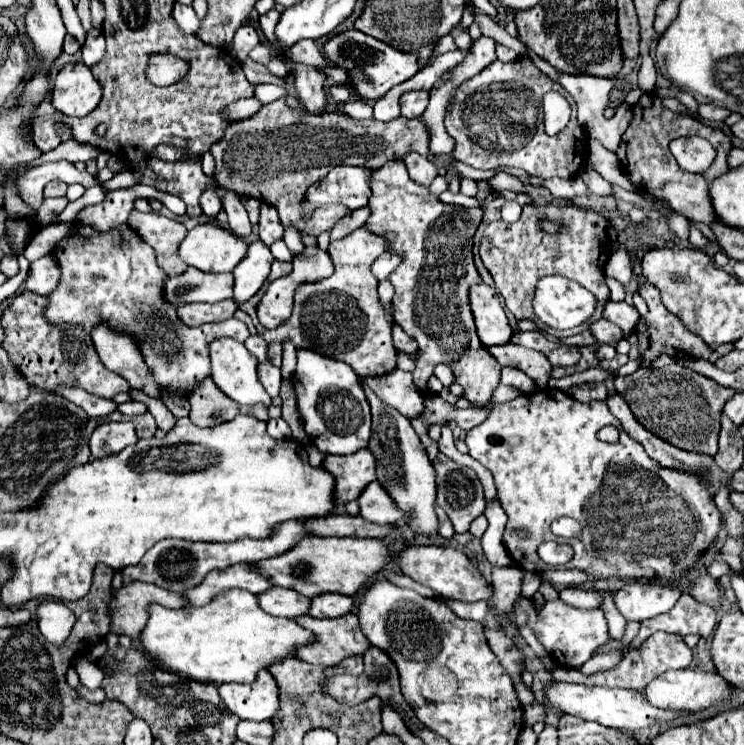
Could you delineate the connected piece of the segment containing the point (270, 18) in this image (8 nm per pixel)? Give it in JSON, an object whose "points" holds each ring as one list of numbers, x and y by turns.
{"points":[[276,7,270,9,268,13,264,13,264,15,260,17,262,33,266,35,266,39,268,39,270,43,276,43,276,33,274,33,274,29,276,29,276,25,278,25,278,19,280,19,280,11,278,11]]}

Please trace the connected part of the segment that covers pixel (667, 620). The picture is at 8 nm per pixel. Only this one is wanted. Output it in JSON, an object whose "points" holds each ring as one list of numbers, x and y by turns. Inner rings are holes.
{"points":[[684,595,680,597,672,611,662,613,654,619,642,621,638,643,650,637,656,631,668,631,682,637,686,635,700,635,708,637,714,631,714,625,718,623,716,613,706,603,698,603,694,597]]}

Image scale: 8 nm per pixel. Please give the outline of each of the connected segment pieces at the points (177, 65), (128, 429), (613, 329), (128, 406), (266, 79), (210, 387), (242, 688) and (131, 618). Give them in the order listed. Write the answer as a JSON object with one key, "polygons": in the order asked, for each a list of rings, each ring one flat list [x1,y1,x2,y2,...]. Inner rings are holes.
{"polygons":[[[152,55,150,57,150,65,146,69,146,75,148,79,154,83,154,85,172,85,176,81,180,81,182,75,186,75,186,61,178,59,178,57,172,57,172,55]],[[100,423,90,437,92,459,102,459,122,451,128,445,136,443,134,425,130,423]],[[600,319,600,321,594,321,590,325,590,333,596,337,598,343,614,343,614,341,620,341,622,339,622,329,606,319]],[[126,401,122,405,118,405,118,411,124,413,124,415,140,415,146,411,146,405,144,403,136,403,136,401]],[[246,59,242,63,242,69,244,69,244,75,246,79,254,85,254,83,276,83,276,85,282,85,284,87,284,81,276,75,272,75,262,63,258,61,252,61,252,59]],[[206,379,190,395,190,421,198,427,214,427,220,423,228,423,240,413,246,413,260,421,268,421,266,405,242,407,230,397,226,397,210,379]],[[268,671,258,673,254,683,222,683,218,687,224,705,240,719,268,721,278,709,278,687]],[[132,581,114,591,110,601,110,627,116,635,128,635,136,639,148,621,148,605,160,603,168,609,184,607,182,595,160,589,158,585]]]}

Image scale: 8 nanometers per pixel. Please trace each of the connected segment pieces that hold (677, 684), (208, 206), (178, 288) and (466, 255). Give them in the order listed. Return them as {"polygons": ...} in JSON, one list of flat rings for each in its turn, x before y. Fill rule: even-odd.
{"polygons":[[[680,669,680,671,666,671,658,675,650,685,642,689,646,701,658,709,682,709,682,711,694,711,704,709,724,697,728,697,728,683,722,679,720,673,708,673,700,669]],[[206,191,202,195,202,211,204,211,204,215,208,215,210,219,216,219,216,215,220,213,220,209,222,209,220,199,212,191]],[[188,267,186,273,172,277,164,285,164,295,176,305,204,301,218,303,222,299,232,299,232,273,204,273,196,267]],[[390,161,382,165,382,169,372,169,370,175,370,201,368,207,372,209,370,219,366,221,366,229,382,235,390,241,392,253,400,253,404,261,390,273,390,281,396,289,394,293,394,321,418,343,422,355,418,357,418,365,414,369,414,383,422,389,424,379,424,361,442,361,446,363,458,385,464,389,464,399,472,403,472,407,486,407,500,385,500,365,498,361,488,353,488,349,480,343,472,319,472,311,468,305,468,289,470,285,480,281,480,275,474,267,472,259,472,235,482,219,480,207,456,207,446,205,432,197,428,189,422,189,422,185,414,185,410,181,404,161]]]}

